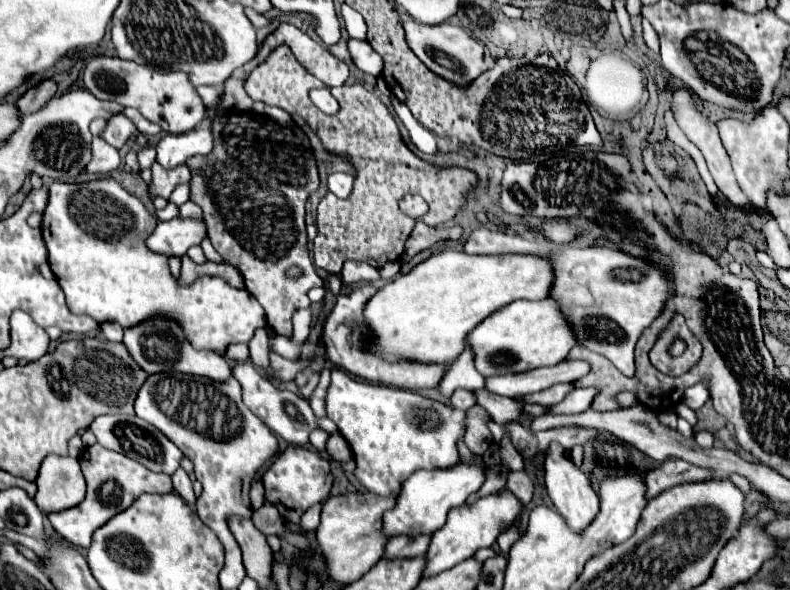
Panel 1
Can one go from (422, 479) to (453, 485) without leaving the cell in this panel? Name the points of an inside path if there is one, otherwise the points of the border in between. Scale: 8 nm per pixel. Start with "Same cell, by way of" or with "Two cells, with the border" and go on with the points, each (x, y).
Same cell, by way of (438, 484)

